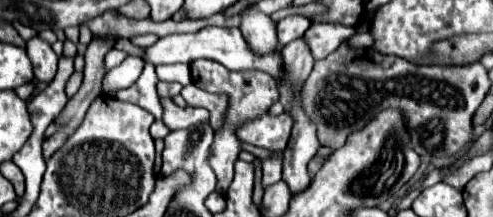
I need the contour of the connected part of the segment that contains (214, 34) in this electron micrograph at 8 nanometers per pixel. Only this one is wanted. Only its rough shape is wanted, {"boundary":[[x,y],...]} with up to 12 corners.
{"boundary":[[239,28],[173,34],[143,60],[175,64],[207,58],[229,70],[283,78],[281,54],[251,54]]}

